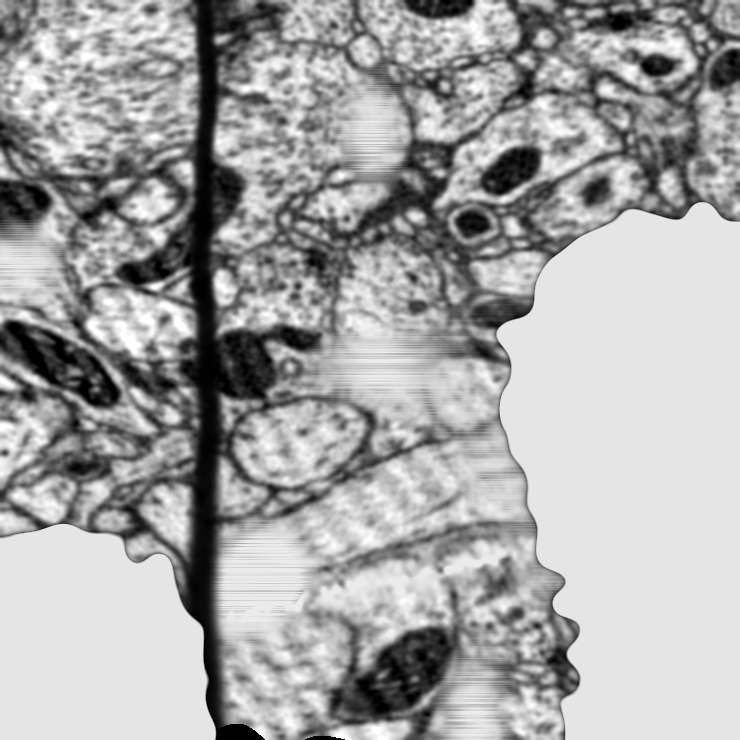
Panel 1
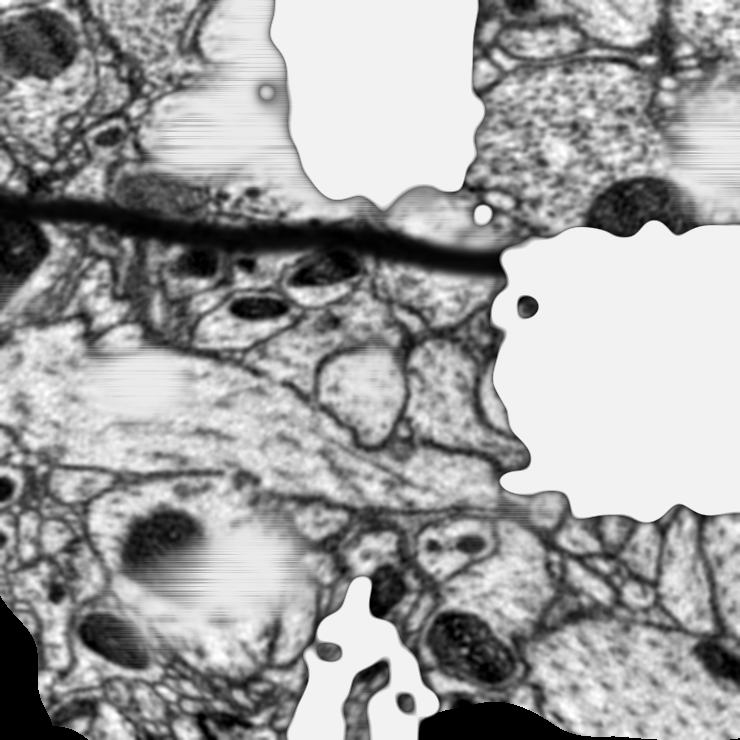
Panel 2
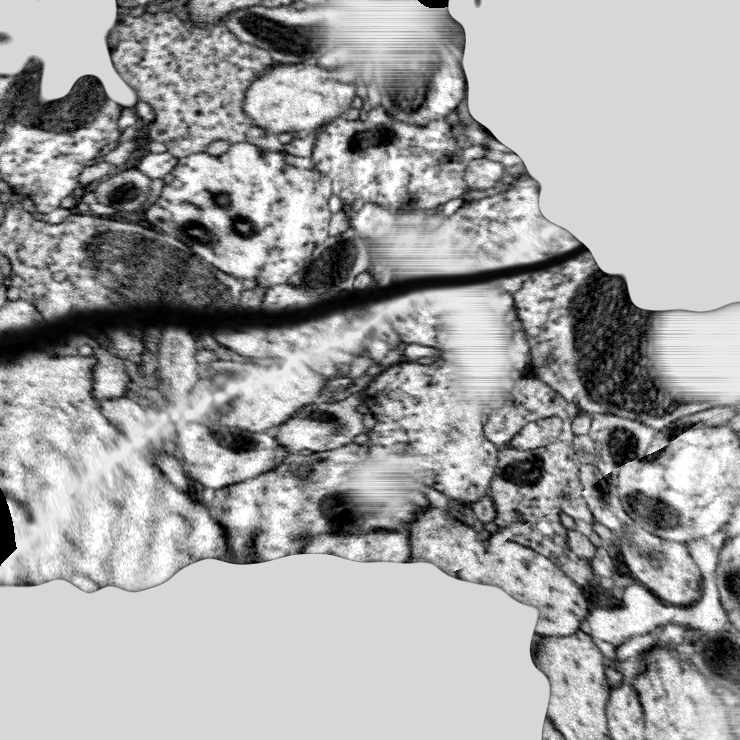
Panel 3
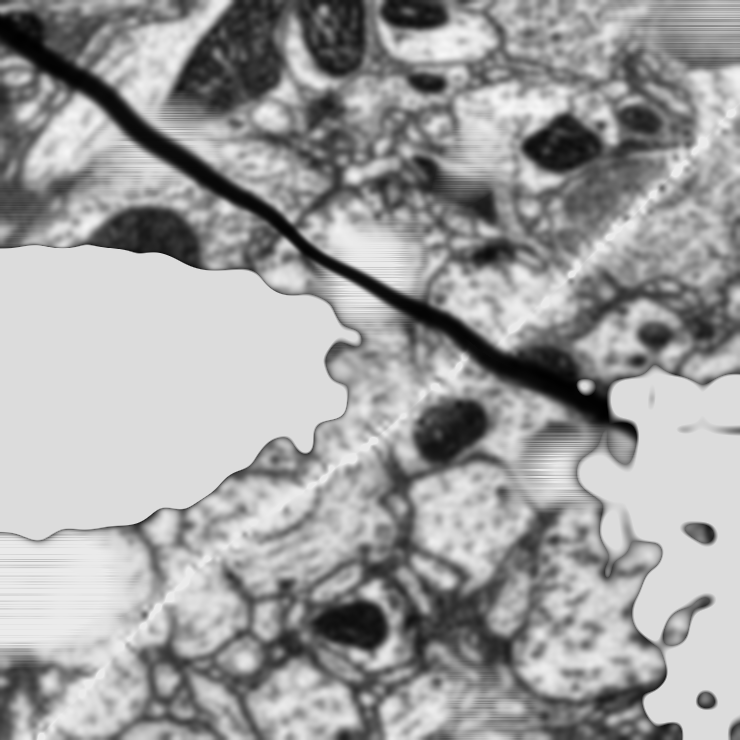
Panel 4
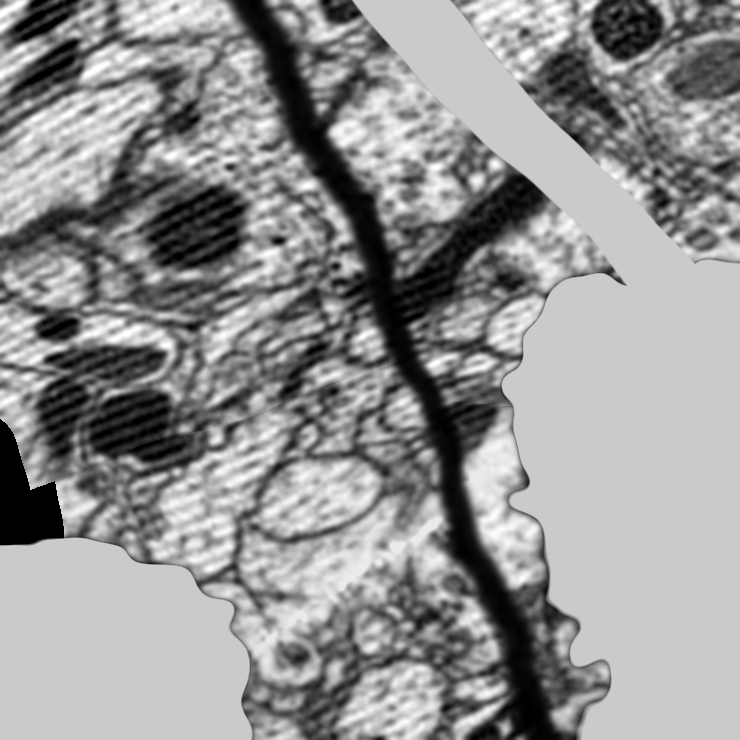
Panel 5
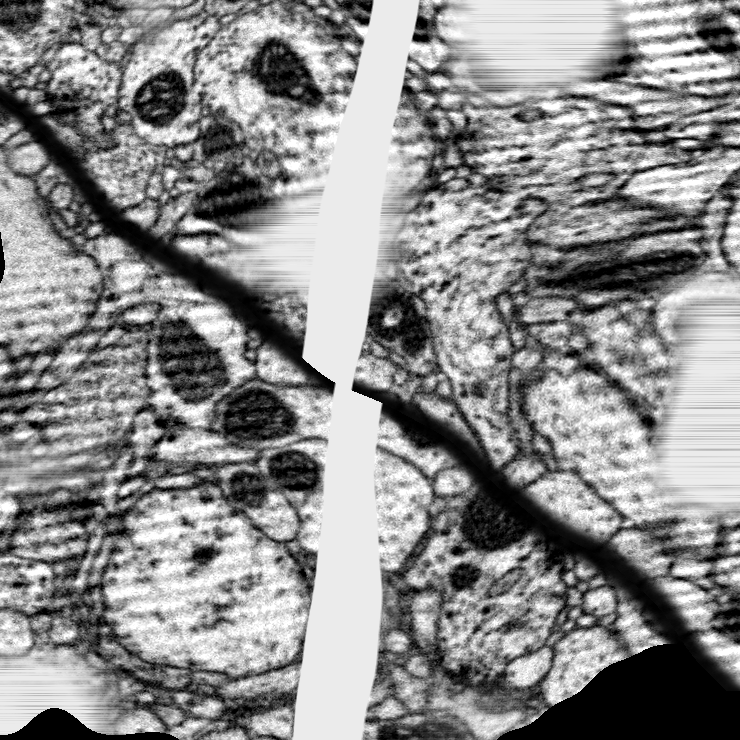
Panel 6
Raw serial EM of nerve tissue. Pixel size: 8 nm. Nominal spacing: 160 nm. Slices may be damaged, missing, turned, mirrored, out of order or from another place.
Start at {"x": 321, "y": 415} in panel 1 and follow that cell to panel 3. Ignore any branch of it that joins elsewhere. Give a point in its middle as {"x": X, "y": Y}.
{"x": 508, "y": 582}

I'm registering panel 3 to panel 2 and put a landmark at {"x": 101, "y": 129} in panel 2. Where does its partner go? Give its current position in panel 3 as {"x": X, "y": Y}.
{"x": 107, "y": 188}

